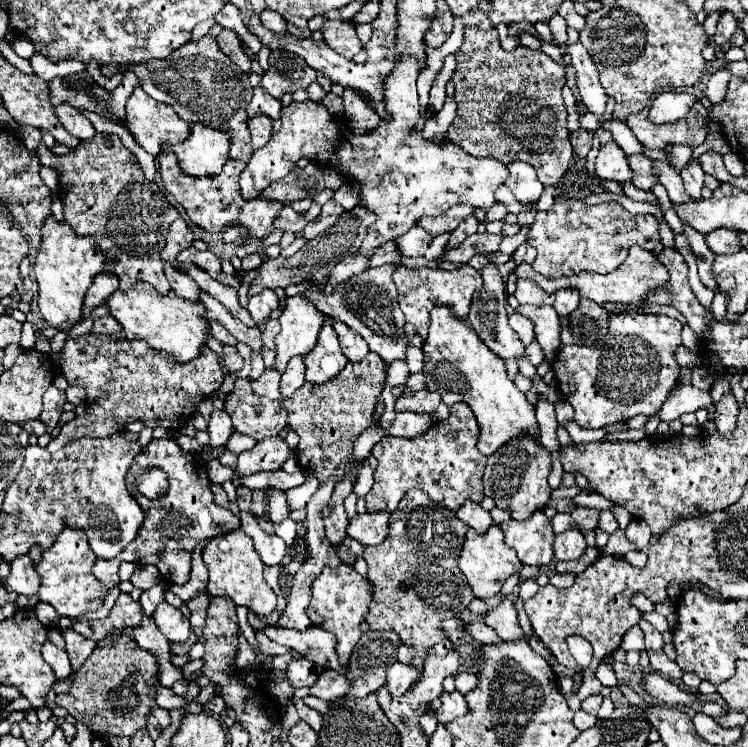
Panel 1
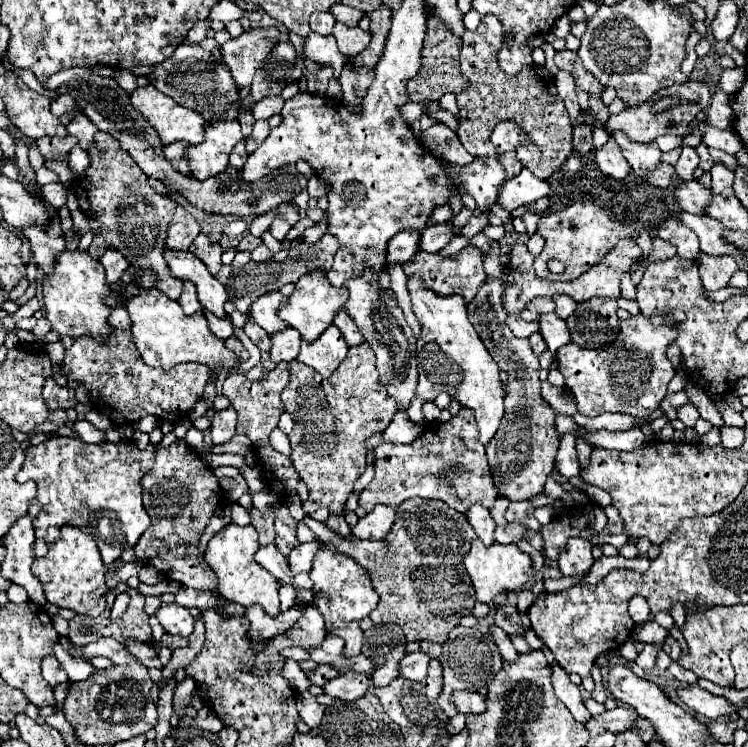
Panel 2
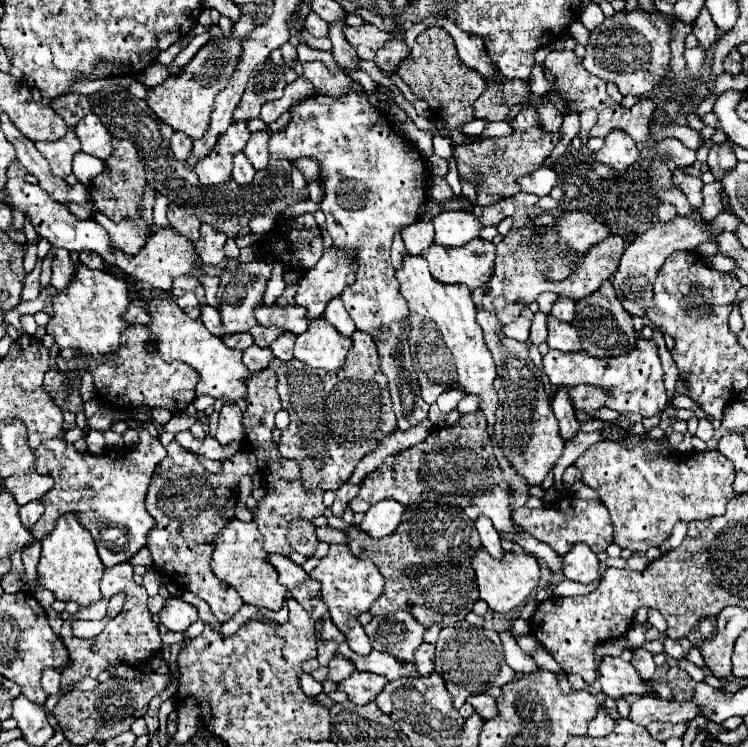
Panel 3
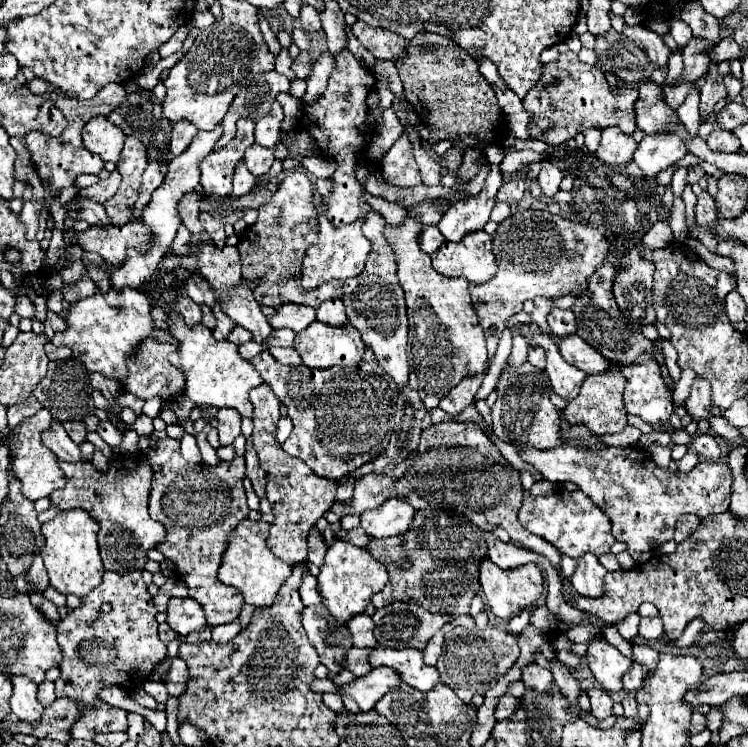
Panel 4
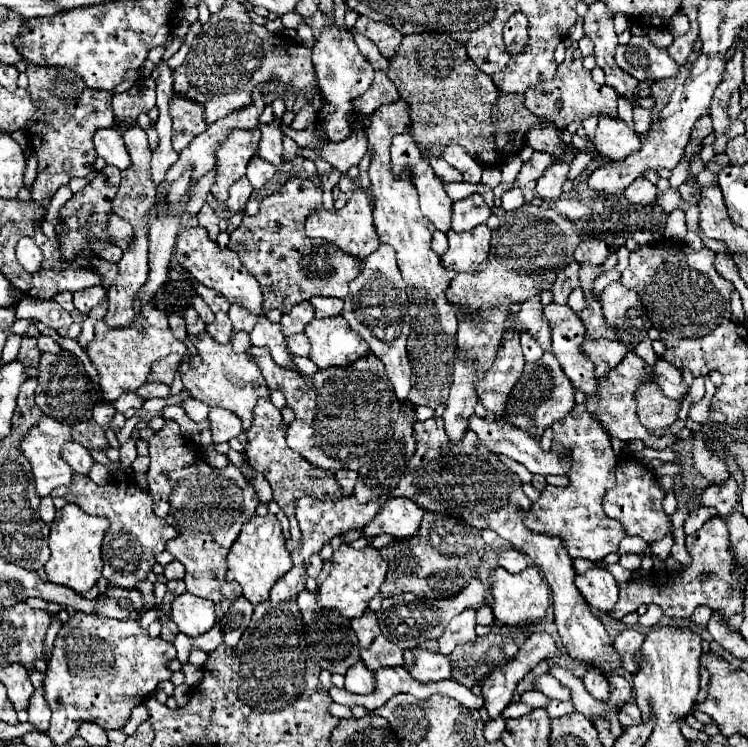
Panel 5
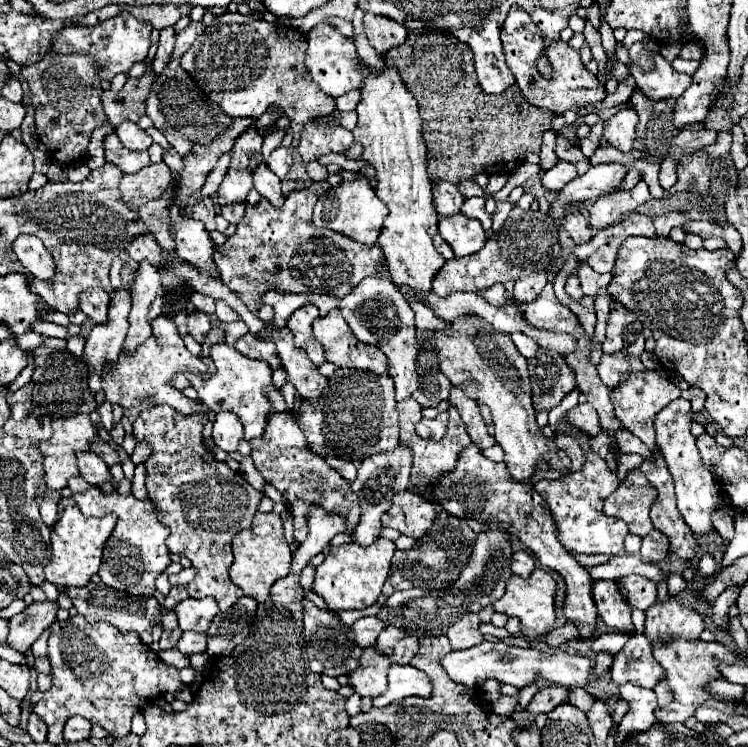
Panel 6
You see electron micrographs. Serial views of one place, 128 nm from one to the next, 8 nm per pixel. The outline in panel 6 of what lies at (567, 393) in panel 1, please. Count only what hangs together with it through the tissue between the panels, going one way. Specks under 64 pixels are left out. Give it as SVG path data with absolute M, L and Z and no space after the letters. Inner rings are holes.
M512 332L510 338L512 338L512 342L514 342L516 348L518 348L518 352L520 352L524 358L534 358L534 356L536 356L538 346L536 346L536 342L534 342L532 338L528 338L528 336L520 334L520 332ZM684 398L668 404L668 408L662 408L656 416L656 442L660 444L660 448L664 448L664 458L668 460L668 468L672 468L672 476L676 482L678 512L682 514L684 522L690 526L690 530L698 538L702 538L706 542L716 542L720 554L724 554L722 538L712 524L712 514L714 514L714 510L718 510L718 488L716 488L714 476L700 464L696 438L690 432L692 414L694 412L690 408L690 402Z

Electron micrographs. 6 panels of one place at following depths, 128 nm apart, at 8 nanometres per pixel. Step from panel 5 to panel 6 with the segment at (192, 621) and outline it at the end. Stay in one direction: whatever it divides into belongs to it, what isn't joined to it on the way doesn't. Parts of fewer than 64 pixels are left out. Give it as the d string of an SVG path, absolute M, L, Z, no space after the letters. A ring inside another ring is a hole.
M212 596L196 600L188 598L180 602L176 608L176 616L182 630L194 630L194 632L206 632L212 618L218 614L218 604Z

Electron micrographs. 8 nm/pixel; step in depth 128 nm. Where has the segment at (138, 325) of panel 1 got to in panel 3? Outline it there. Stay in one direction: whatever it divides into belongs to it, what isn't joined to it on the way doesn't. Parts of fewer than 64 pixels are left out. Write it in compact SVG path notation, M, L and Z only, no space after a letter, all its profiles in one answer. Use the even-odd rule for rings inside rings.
M174 298L164 300L152 300L148 304L148 314L152 316L152 322L148 328L154 334L154 340L158 342L158 352L166 362L182 360L184 364L192 366L200 380L196 386L196 396L212 396L216 400L222 400L224 404L234 404L236 400L246 400L246 382L252 376L250 370L242 364L242 352L228 348L218 336L210 334L202 320L188 318L176 304Z

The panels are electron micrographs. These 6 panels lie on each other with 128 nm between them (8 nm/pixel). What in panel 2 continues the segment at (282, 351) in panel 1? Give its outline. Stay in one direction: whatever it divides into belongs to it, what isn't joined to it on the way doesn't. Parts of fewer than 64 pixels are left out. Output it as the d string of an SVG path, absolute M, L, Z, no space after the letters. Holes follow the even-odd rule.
M308 272L296 282L294 294L288 298L286 306L280 308L280 318L286 320L292 328L296 328L302 338L316 340L334 320L336 308L344 306L348 300L348 288L336 288L330 284L326 272Z

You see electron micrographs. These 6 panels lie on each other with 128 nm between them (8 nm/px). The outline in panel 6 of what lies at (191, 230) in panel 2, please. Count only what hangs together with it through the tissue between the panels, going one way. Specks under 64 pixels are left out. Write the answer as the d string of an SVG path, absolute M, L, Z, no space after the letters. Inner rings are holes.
M228 152L228 154L224 154L224 156L220 156L220 160L216 162L214 170L210 172L210 176L208 176L206 184L204 184L204 186L202 186L202 190L200 190L200 194L202 194L202 196L210 196L210 194L214 194L214 192L220 188L220 184L222 184L222 180L224 180L224 176L226 176L228 164L230 164L230 152Z

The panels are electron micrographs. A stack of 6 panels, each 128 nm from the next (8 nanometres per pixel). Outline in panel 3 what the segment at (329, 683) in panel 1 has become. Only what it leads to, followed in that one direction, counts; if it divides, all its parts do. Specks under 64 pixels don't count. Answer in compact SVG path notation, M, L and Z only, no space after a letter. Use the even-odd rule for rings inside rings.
M354 672L350 678L338 684L340 690L344 690L352 702L364 706L372 702L386 686L386 678L380 674L370 674L370 672Z

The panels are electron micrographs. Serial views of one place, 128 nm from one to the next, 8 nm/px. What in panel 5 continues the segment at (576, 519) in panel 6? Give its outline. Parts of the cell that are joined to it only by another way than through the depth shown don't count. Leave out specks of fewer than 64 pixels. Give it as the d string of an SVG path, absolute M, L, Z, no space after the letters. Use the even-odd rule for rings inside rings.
M574 404L562 420L552 424L552 432L554 440L568 448L574 456L574 464L568 474L570 484L544 486L540 500L534 502L532 512L526 516L526 526L534 532L554 532L554 536L562 538L562 544L572 558L602 562L606 554L618 552L618 544L626 536L620 522L608 518L602 510L605 493L616 486L618 458L612 452L610 436L590 416L584 404Z

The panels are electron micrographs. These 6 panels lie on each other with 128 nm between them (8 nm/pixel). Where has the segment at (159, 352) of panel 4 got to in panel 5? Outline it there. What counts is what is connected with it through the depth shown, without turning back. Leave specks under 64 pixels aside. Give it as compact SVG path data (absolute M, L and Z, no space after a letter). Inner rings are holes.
M172 354L172 356L166 356L164 360L158 360L154 366L152 366L152 376L150 380L156 380L156 382L164 382L164 384L170 384L172 378L174 378L174 372L180 364L180 356Z

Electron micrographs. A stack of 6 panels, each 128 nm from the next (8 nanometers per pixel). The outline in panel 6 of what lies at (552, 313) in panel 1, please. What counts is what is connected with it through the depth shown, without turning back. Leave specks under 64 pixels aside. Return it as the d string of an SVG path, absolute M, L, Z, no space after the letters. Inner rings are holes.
M602 356L600 364L598 364L600 380L608 388L616 388L624 380L628 380L630 374L636 374L646 370L642 366L640 358L636 358L636 356L634 358L632 356Z

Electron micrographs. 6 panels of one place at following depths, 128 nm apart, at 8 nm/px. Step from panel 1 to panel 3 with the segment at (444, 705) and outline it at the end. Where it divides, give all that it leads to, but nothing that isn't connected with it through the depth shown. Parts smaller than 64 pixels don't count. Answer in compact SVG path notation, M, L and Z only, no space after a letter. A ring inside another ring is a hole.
M490 694L470 696L466 702L470 702L470 704L476 708L476 712L478 712L482 718L486 718L486 720L490 720L492 716L496 716L496 712L498 712L496 698L494 698L494 696L490 696Z

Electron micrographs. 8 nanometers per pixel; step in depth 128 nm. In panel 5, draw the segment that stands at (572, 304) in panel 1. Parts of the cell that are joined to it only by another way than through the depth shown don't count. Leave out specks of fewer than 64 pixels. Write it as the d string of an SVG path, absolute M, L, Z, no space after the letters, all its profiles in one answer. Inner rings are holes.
M550 302L550 304L544 306L544 312L546 312L546 320L550 324L550 332L552 332L552 352L558 358L562 370L572 380L574 388L584 390L588 396L596 398L598 396L598 382L600 380L594 374L592 360L582 352L582 342L584 342L584 334L586 334L584 322L580 320L580 316L570 306L560 306L560 304Z

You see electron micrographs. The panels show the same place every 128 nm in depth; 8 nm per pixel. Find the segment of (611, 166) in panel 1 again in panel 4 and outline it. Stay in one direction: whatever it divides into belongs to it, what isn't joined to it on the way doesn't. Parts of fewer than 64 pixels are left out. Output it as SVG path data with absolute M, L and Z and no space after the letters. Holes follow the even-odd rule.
M602 128L602 140L596 150L596 156L608 164L622 166L632 160L634 150L638 148L638 142L630 134L624 134L620 128Z

